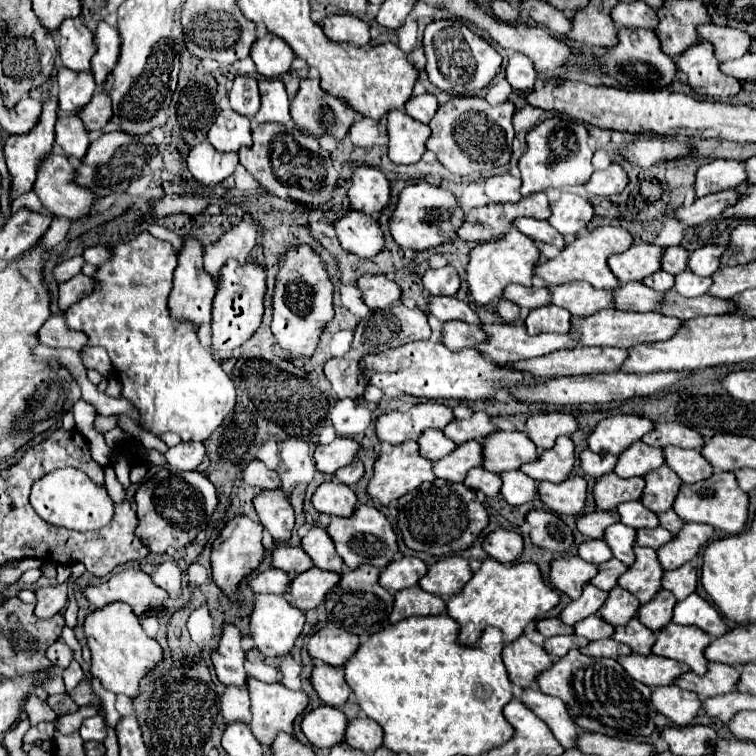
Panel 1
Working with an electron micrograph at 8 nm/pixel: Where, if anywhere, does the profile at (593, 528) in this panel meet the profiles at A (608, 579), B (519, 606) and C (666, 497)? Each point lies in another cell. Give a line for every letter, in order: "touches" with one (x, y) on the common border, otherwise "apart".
A: apart
B: apart
C: apart

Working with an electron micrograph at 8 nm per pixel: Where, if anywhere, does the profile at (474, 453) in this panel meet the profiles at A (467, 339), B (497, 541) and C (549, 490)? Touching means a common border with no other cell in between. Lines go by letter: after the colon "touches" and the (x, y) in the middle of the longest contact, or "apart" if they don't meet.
A: apart
B: apart
C: apart

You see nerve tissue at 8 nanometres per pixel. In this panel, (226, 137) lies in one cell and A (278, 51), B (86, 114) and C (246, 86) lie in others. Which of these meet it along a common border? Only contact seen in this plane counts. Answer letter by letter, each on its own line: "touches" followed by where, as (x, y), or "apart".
A: apart
B: apart
C: touches (239, 113)

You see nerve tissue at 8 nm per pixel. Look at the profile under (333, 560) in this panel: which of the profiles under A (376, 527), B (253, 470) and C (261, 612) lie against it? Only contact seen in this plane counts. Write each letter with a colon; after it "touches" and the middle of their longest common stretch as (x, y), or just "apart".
A: touches (335, 549)
B: apart
C: apart

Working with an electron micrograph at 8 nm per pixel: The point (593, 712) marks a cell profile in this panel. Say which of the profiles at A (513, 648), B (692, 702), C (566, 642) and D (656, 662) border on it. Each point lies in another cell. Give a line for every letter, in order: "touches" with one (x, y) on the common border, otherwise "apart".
A: touches (542, 672)
B: touches (652, 702)
C: touches (567, 652)
D: touches (631, 676)

